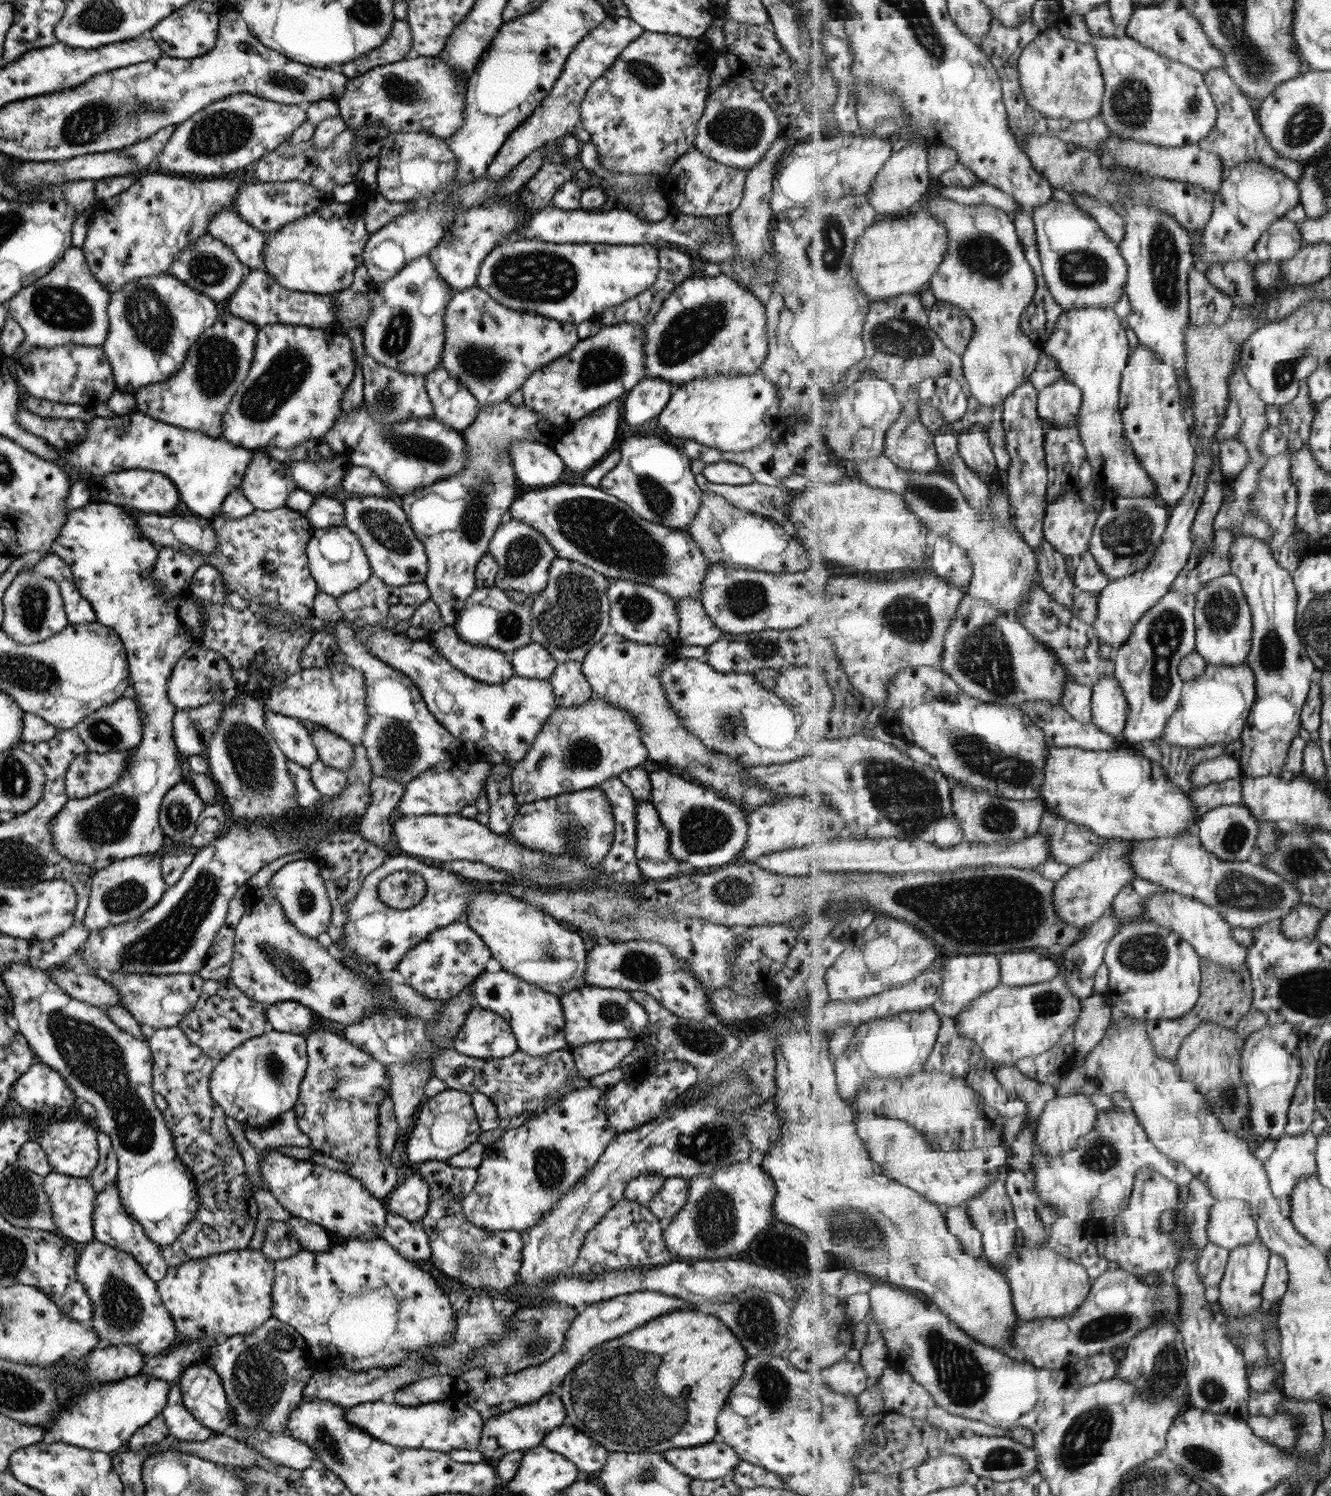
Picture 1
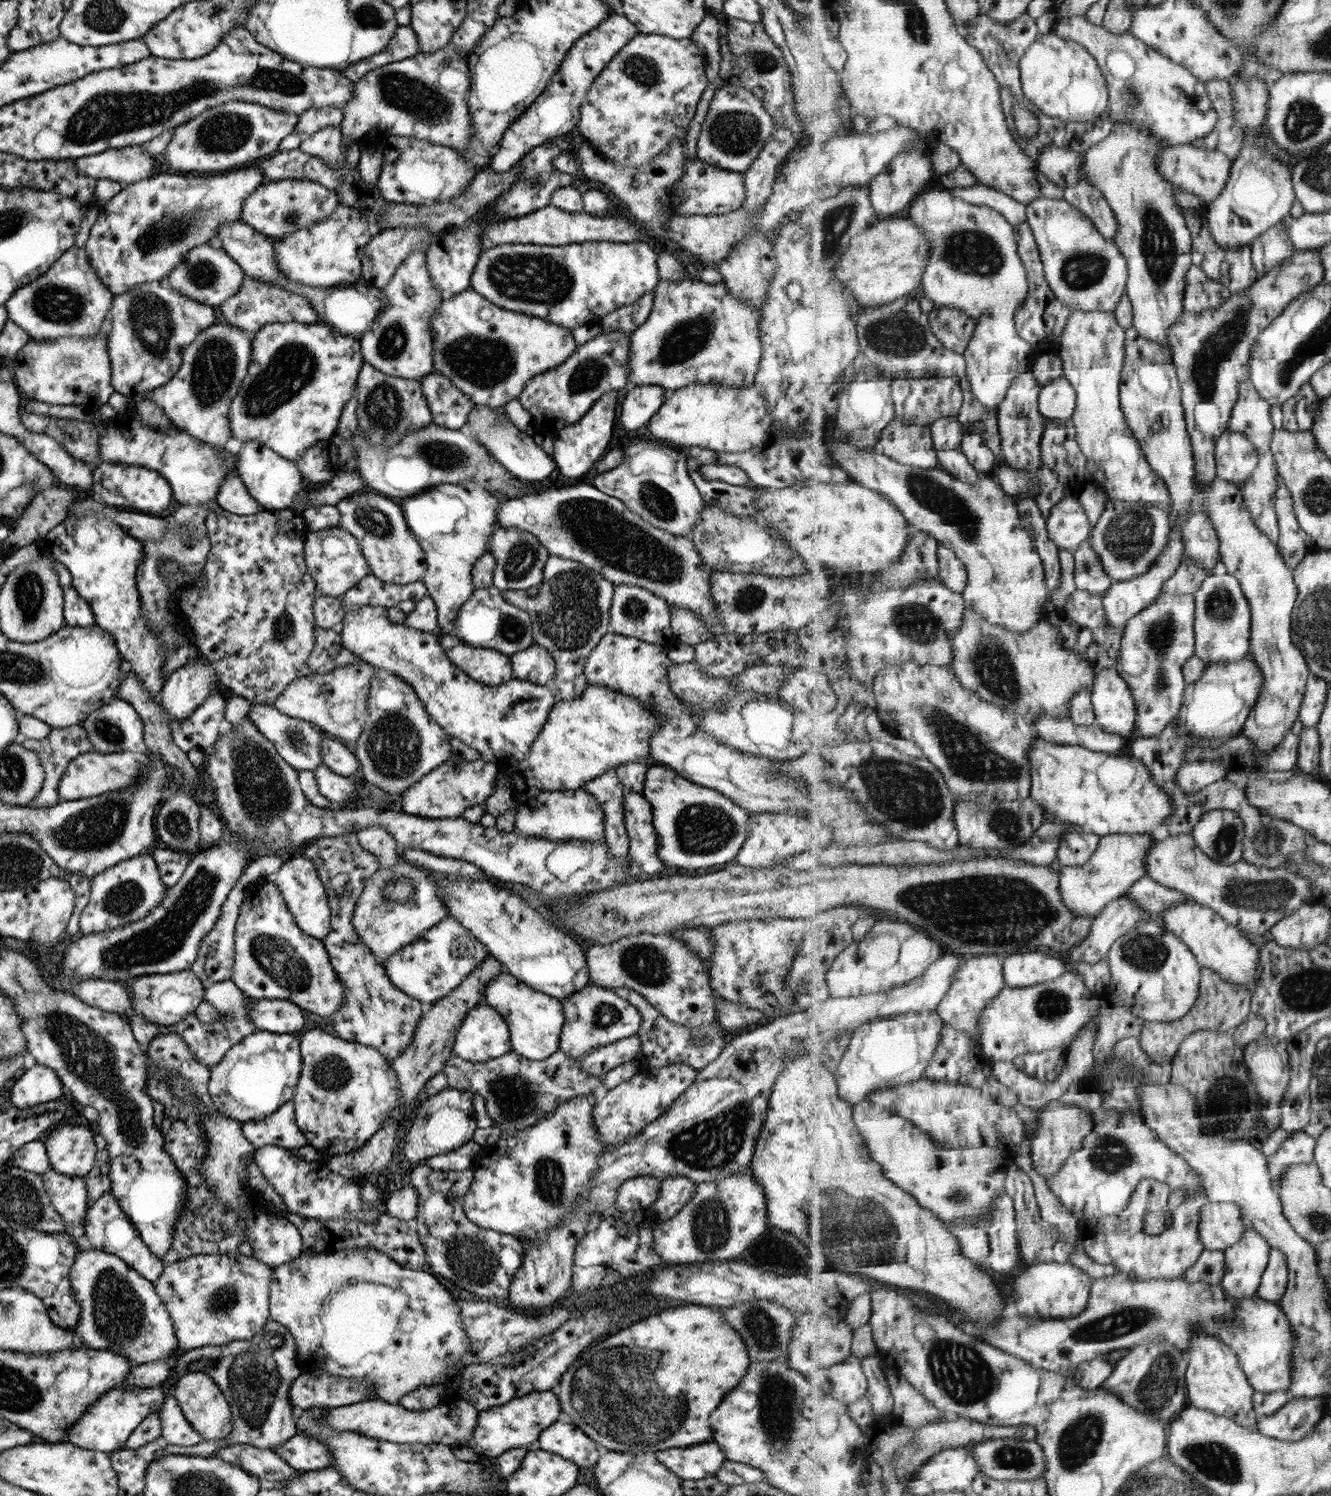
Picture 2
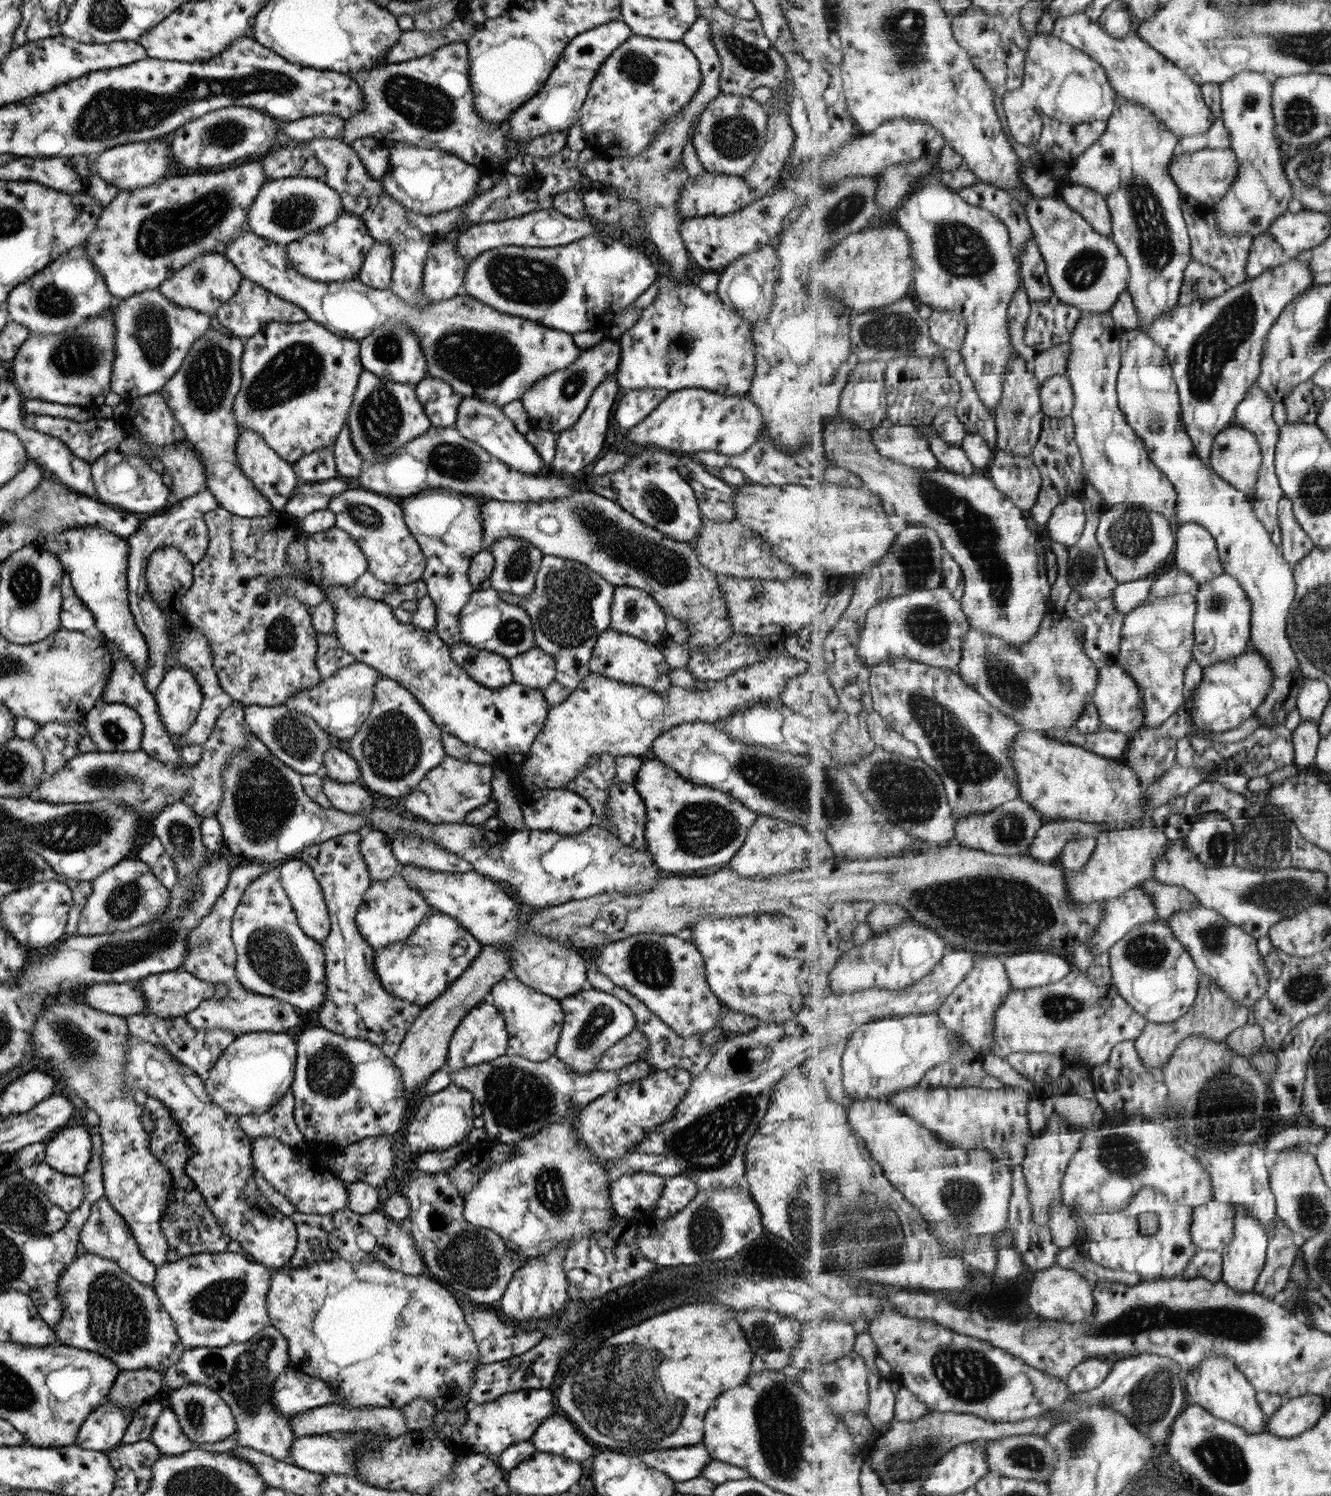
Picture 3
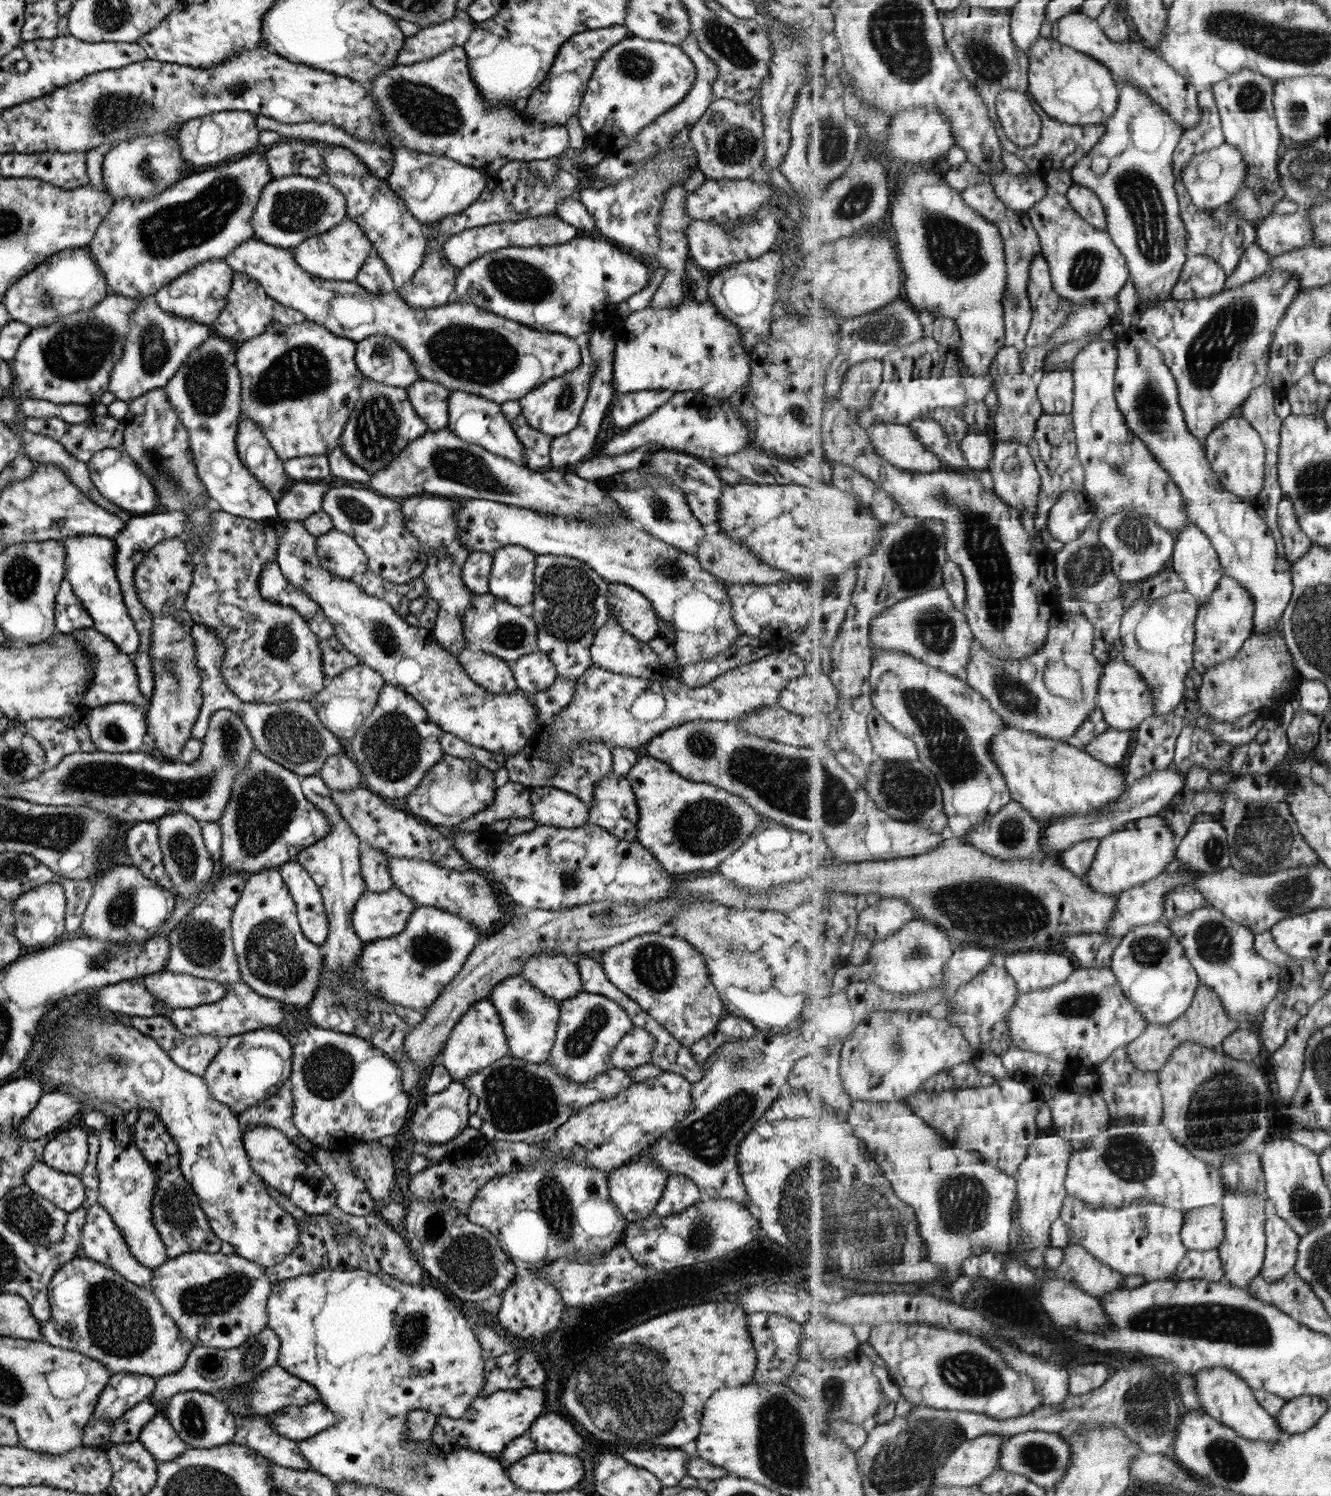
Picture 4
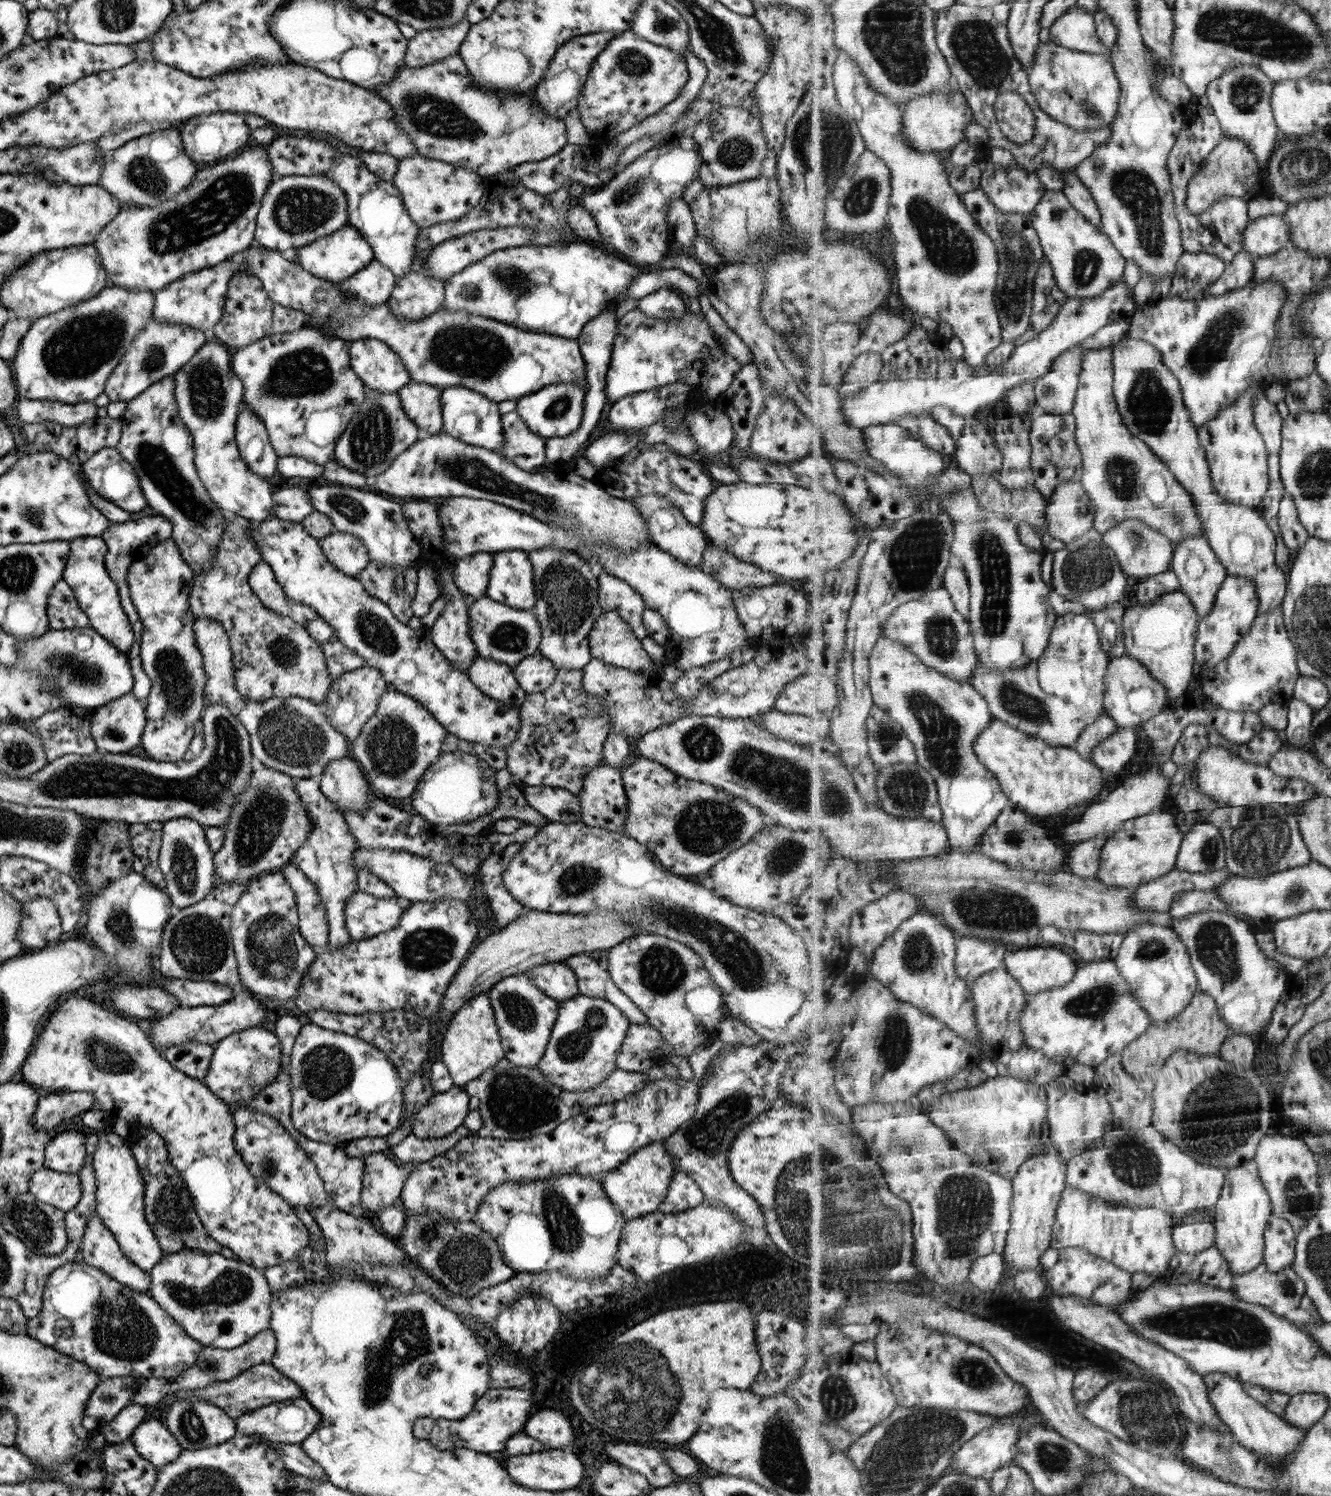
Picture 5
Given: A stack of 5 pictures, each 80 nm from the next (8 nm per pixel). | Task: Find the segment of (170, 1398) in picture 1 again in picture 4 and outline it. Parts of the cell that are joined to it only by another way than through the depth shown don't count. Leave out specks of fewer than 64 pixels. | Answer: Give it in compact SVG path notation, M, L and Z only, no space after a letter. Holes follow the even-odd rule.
M157 1414L146 1422L140 1428L136 1440L143 1445L145 1451L151 1453L157 1463L178 1458L179 1454L189 1448L179 1440L164 1414Z

